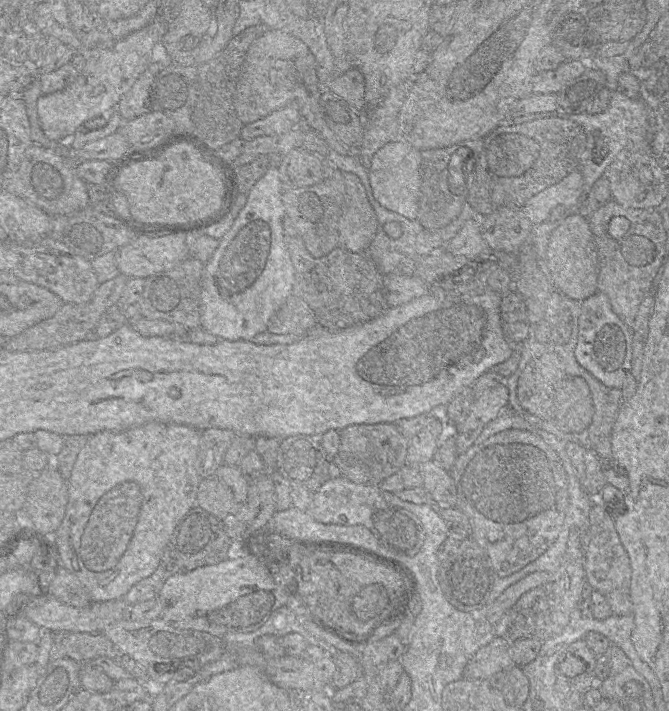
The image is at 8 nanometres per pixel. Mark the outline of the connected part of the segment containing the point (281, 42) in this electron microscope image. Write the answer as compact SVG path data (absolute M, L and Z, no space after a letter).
M270 29L258 37L246 53L235 89L234 107L237 117L246 125L296 101L306 128L317 132L329 149L341 155L359 156L359 150L346 147L327 125L320 111L321 93L316 61L309 48L289 33Z

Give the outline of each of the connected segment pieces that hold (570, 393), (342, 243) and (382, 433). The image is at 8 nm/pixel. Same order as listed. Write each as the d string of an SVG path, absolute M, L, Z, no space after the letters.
M565 375L555 385L552 423L562 432L585 431L593 418L594 406L587 382L579 376Z
M343 173L345 207L339 221L338 247L352 253L366 253L377 229L377 218L359 177Z
M359 424L348 426L340 433L339 454L352 457L365 464L371 474L372 483L380 484L406 464L408 441L395 424Z

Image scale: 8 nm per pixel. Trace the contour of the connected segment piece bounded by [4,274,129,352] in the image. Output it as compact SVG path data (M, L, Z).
M120 274L114 279L100 284L88 302L83 304L65 303L53 317L43 320L21 334L7 339L4 349L12 352L53 350L83 340L100 339L93 336L96 326L104 312L119 303L128 280L129 277Z

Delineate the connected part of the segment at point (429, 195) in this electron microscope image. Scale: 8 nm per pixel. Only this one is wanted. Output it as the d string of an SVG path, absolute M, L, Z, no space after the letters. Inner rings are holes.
M483 138L461 141L444 148L421 151L421 188L417 221L427 230L438 230L450 224L459 216L463 204L467 200L468 164L465 165L465 174L463 174L466 182L465 190L459 195L454 195L450 192L448 185L448 165L452 154L459 147L464 147L470 152L470 156L466 159L471 161L471 172L473 172L477 157L483 147Z

